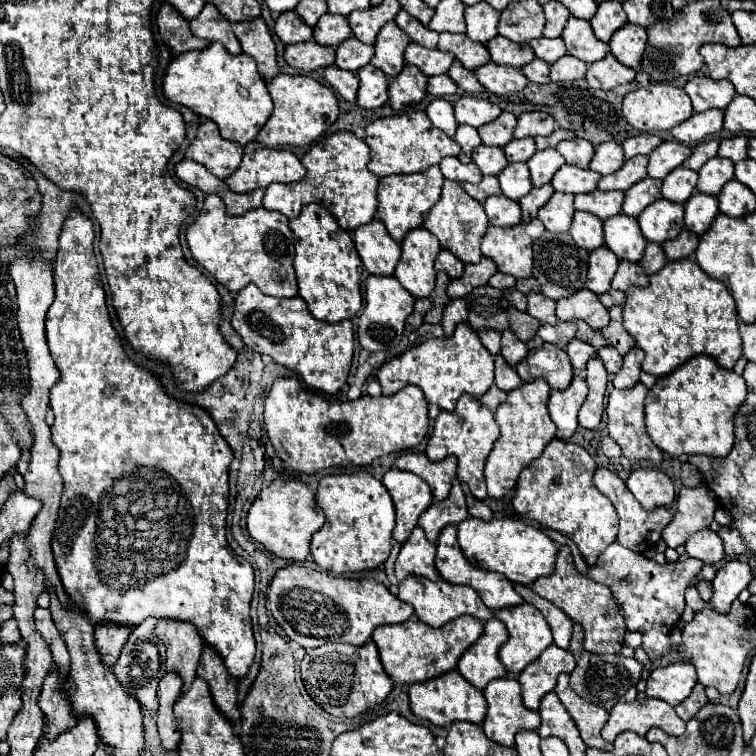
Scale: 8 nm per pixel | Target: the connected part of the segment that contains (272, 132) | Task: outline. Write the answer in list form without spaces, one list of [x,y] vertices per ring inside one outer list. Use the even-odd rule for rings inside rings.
[[[279,74],[269,82],[269,94],[273,98],[275,110],[267,124],[259,130],[257,142],[269,148],[279,148],[279,146],[305,146],[315,142],[339,116],[339,100],[335,92],[317,82],[311,76],[289,76],[289,74]]]

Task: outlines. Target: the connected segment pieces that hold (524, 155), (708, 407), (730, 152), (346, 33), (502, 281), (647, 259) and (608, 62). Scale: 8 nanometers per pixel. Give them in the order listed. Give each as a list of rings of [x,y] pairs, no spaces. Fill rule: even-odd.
[[[521,138],[521,140],[511,140],[503,148],[505,156],[509,162],[527,162],[535,154],[535,140],[533,138]]]
[[[693,356],[667,376],[657,378],[645,400],[645,424],[657,448],[671,456],[727,456],[733,448],[733,416],[747,396],[743,376],[721,368],[711,356]]]
[[[733,136],[733,138],[721,140],[719,156],[729,158],[733,162],[745,160],[747,158],[747,136]]]
[[[323,14],[315,26],[315,42],[323,46],[339,46],[351,36],[347,18],[339,14]]]
[[[497,272],[497,274],[493,274],[493,276],[489,278],[489,284],[491,284],[493,288],[513,288],[513,286],[515,286],[515,278],[513,278],[513,276],[507,276],[507,274],[503,274],[503,272]]]
[[[649,242],[647,248],[645,248],[643,258],[639,260],[639,266],[643,268],[643,272],[645,272],[647,276],[651,276],[651,274],[659,272],[659,270],[665,266],[665,262],[667,262],[667,256],[665,256],[661,244],[653,244],[653,242]]]
[[[609,52],[603,60],[593,62],[587,70],[587,82],[591,88],[601,88],[601,90],[611,90],[619,84],[627,84],[635,78],[635,70],[629,66],[623,66],[621,62],[615,60],[615,56]]]

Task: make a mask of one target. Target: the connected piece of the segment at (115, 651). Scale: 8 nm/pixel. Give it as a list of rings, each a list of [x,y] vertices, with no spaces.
[[[97,624],[95,626],[95,646],[107,664],[115,664],[133,628],[121,628],[121,624]]]

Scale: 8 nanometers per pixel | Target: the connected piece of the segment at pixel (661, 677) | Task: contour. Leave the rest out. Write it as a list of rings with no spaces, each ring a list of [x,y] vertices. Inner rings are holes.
[[[673,662],[665,668],[651,670],[645,692],[647,696],[661,698],[671,706],[677,706],[691,694],[695,684],[697,684],[695,666],[689,662]]]

